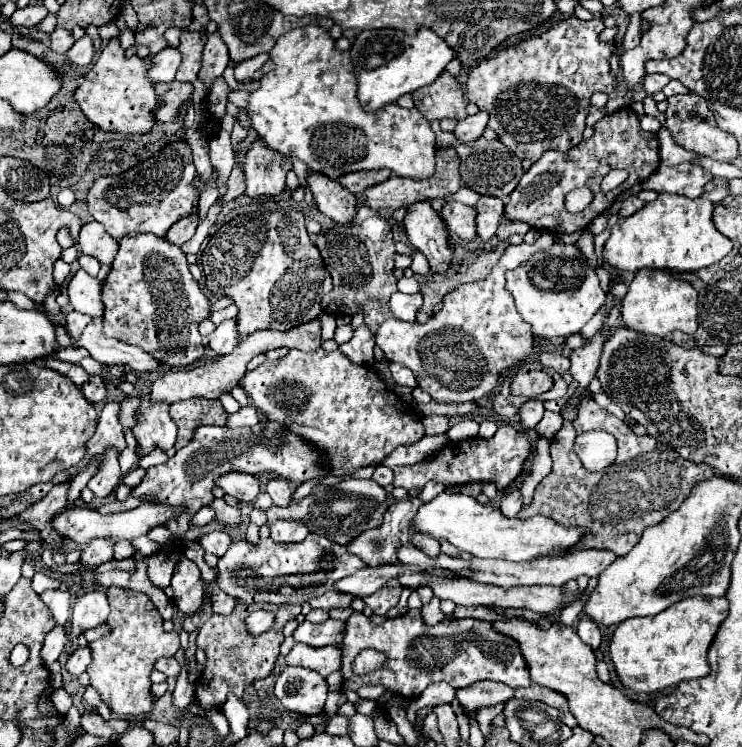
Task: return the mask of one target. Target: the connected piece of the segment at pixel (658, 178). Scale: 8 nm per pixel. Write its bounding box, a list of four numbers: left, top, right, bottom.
[642,163,712,197]

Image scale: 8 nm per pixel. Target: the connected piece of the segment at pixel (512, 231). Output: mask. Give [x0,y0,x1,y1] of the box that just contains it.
[496,221,530,241]

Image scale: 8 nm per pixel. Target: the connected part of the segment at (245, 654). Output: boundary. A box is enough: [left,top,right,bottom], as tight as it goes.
[196,603,300,711]

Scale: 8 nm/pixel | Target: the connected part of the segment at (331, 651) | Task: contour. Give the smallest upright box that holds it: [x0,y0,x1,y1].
[286,643,342,677]

